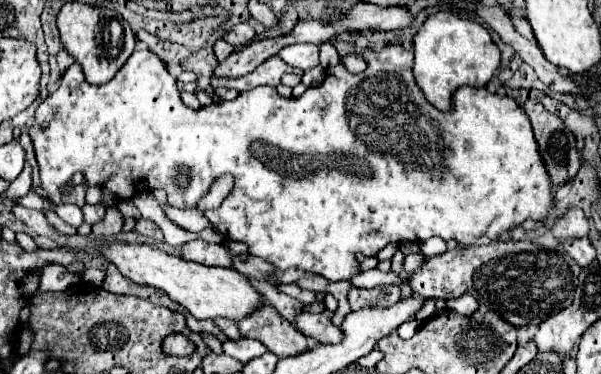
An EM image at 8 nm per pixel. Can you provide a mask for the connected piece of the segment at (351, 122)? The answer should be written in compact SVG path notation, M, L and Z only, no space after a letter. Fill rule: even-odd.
M384 46L380 52L374 50L362 50L360 56L368 62L366 72L362 74L352 74L346 70L346 66L340 62L338 66L334 66L334 72L328 70L326 78L320 86L312 86L308 88L300 98L282 98L276 88L272 86L258 86L254 90L242 92L236 100L228 102L222 100L220 104L210 104L210 106L202 106L200 110L192 110L190 106L186 106L180 100L180 90L176 84L176 78L166 70L166 64L150 50L134 50L134 54L128 58L128 62L118 70L118 74L102 86L92 86L84 80L82 68L78 64L72 64L66 74L62 76L62 84L60 88L48 96L46 100L40 102L36 114L34 114L34 126L30 128L30 138L34 144L34 152L36 152L36 160L40 166L40 180L42 180L42 188L46 190L48 198L54 204L76 204L76 206L84 206L86 204L86 190L90 186L100 186L108 192L112 192L118 200L128 200L132 196L136 196L140 190L144 188L164 188L168 194L168 204L174 208L194 208L200 198L204 194L208 194L212 182L218 176L230 174L234 178L234 188L232 194L226 196L222 200L222 204L214 210L206 210L208 220L212 222L212 228L226 240L236 240L236 242L244 242L250 250L252 256L260 256L266 262L274 264L280 270L288 270L288 268L302 268L306 272L312 274L320 274L332 282L336 280L348 280L352 276L356 276L358 270L358 262L356 262L356 254L364 254L364 256L374 256L378 250L382 250L386 244L390 242L426 242L432 236L440 236L444 240L456 240L460 244L474 244L478 238L498 238L504 232L510 232L512 228L518 228L524 220L532 218L532 220L544 220L552 210L554 210L554 192L552 192L552 180L550 174L546 170L546 164L540 156L538 150L538 142L534 138L532 132L532 124L530 118L524 114L524 110L512 100L512 98L502 98L498 94L490 94L486 88L472 88L472 86L462 86L456 94L454 94L454 108L452 112L440 112L438 108L434 108L424 92L418 88L414 74L412 74L412 64L414 64L414 54L404 50L402 46ZM180 170L190 170L190 182L186 188L180 188L174 178L178 176ZM82 172L84 176L84 184L76 186L72 190L72 194L62 196L62 186L66 182L70 182L70 178Z

